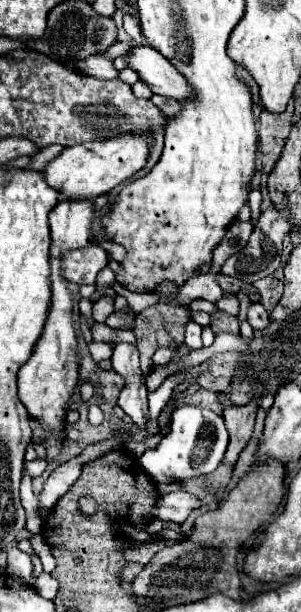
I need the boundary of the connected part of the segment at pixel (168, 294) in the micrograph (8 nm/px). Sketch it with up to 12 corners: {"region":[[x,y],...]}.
{"region":[[171,282],[159,284],[153,294],[165,304],[179,304],[179,284]]}

